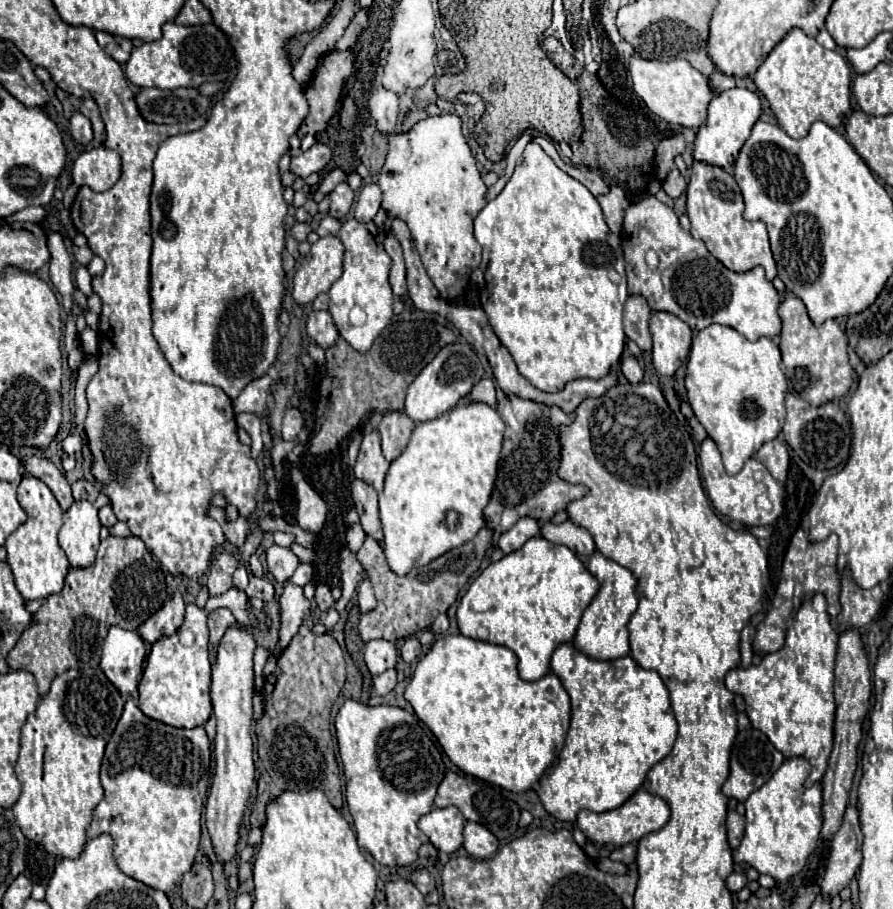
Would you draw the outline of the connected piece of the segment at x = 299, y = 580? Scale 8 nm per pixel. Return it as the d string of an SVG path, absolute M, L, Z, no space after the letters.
M298 565L298 569L294 571L294 575L292 575L292 581L296 583L296 585L300 585L300 587L304 587L306 583L310 583L310 579L312 579L312 565Z

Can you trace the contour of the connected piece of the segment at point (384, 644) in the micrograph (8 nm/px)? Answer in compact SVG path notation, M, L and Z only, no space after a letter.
M376 639L376 641L366 643L364 661L366 661L366 667L370 669L372 675L380 675L386 669L392 669L396 665L398 653L396 653L396 647L390 641Z

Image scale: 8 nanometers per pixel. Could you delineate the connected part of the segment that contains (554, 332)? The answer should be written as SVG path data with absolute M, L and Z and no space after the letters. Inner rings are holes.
M528 143L528 147L524 149L524 155L518 159L514 175L508 179L506 187L500 191L500 195L494 201L486 203L484 209L478 213L478 217L474 219L474 237L482 245L480 268L484 273L485 286L479 292L480 302L498 339L512 353L512 357L518 365L518 371L540 391L560 391L560 387L564 387L564 383L568 383L572 379L580 379L580 377L588 377L588 379L606 377L610 367L620 361L620 355L624 349L626 335L624 335L622 315L624 315L624 303L628 299L628 289L626 289L626 273L624 273L624 257L622 257L620 237L610 233L596 197L582 183L578 183L576 179L572 179L570 175L560 171L556 167L556 163L544 153L544 149L538 143ZM610 269L616 269L616 279L610 275Z

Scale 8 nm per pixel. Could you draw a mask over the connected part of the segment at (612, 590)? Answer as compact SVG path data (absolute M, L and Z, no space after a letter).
M600 553L592 555L588 569L598 579L600 589L582 615L580 627L574 637L574 647L578 651L582 651L584 655L588 655L590 659L598 659L598 661L614 661L614 659L626 657L626 655L630 655L628 621L638 607L636 577L628 569L620 567L618 563L602 557Z

